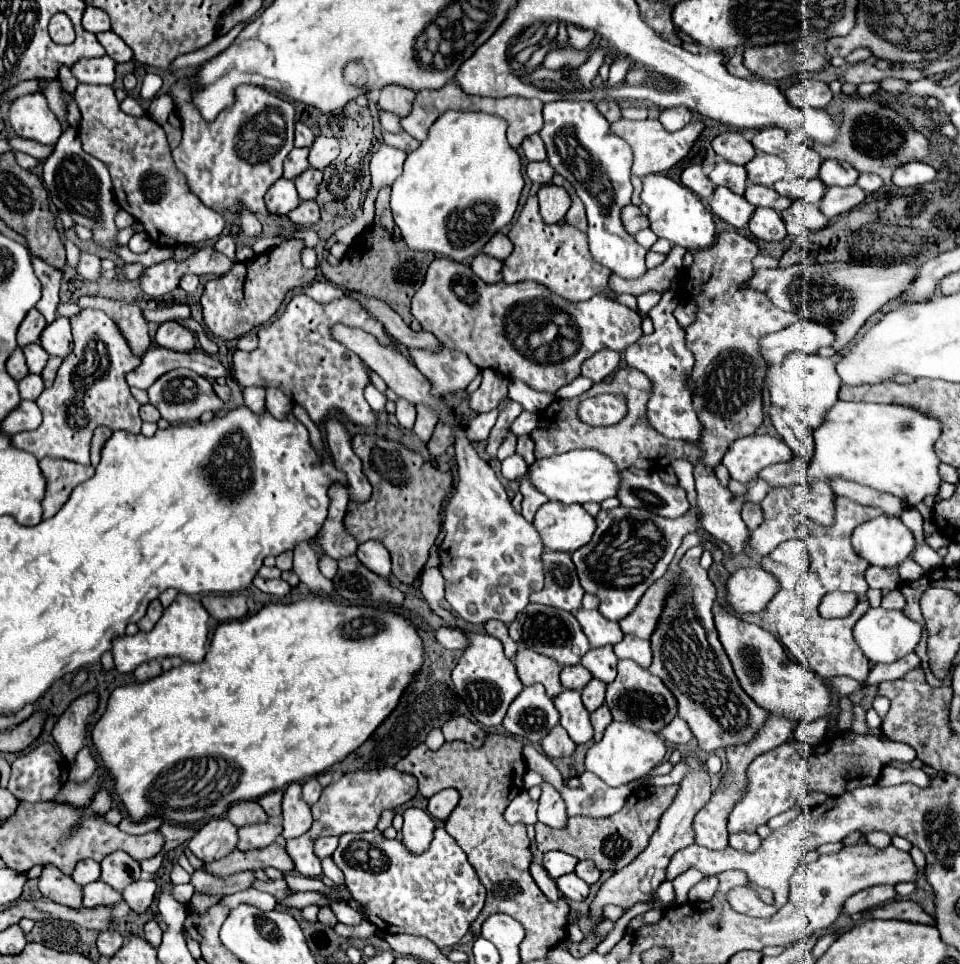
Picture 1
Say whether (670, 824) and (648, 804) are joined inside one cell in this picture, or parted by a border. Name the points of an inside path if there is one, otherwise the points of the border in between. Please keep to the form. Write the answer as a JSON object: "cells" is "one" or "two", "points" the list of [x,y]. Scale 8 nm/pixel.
{"cells":"two","points":[[613,872],[628,866],[639,854],[645,851],[651,836],[659,827],[665,810],[673,803],[680,785]]}

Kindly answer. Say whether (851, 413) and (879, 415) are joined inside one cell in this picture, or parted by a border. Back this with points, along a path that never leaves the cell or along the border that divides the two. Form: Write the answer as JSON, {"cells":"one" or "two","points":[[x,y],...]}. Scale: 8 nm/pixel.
{"cells":"one","points":[[865,411]]}

